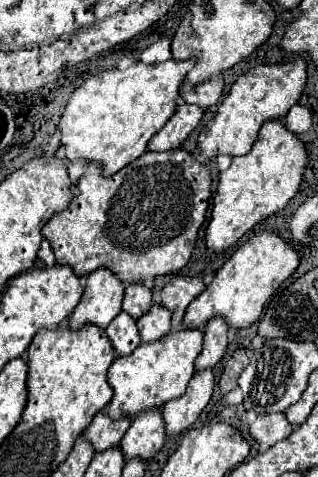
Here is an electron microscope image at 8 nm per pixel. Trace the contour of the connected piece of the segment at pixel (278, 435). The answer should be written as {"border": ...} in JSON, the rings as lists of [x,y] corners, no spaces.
{"border":[[[263,413],[255,419],[253,425],[249,425],[251,435],[265,445],[275,445],[281,439],[287,439],[293,433],[293,425],[287,421],[285,413]]]}

